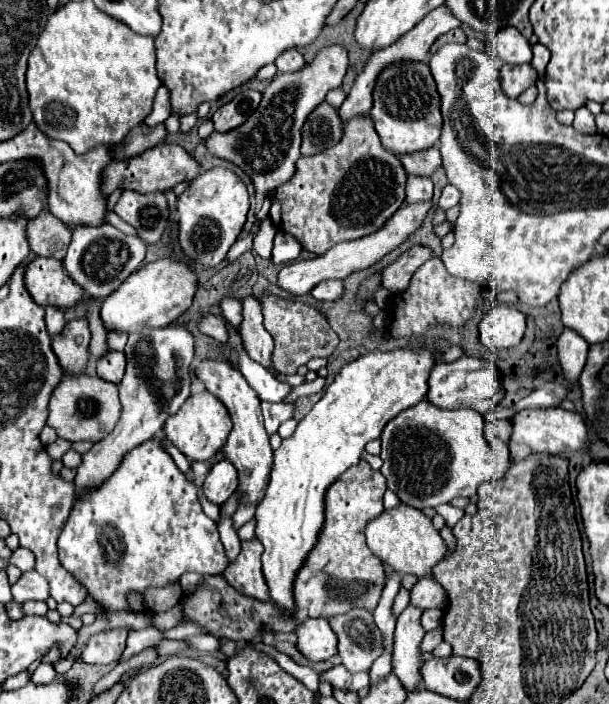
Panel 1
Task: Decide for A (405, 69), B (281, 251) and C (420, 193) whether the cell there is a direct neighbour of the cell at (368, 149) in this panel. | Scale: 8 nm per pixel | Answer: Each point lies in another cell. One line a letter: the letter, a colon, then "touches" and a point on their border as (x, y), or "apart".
A: touches (379, 137)
B: touches (291, 236)
C: touches (405, 189)

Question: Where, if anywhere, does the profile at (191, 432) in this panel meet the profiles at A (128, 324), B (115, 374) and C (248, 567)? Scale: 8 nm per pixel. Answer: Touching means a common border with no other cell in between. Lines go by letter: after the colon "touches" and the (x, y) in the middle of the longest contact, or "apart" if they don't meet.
A: apart
B: apart
C: apart

